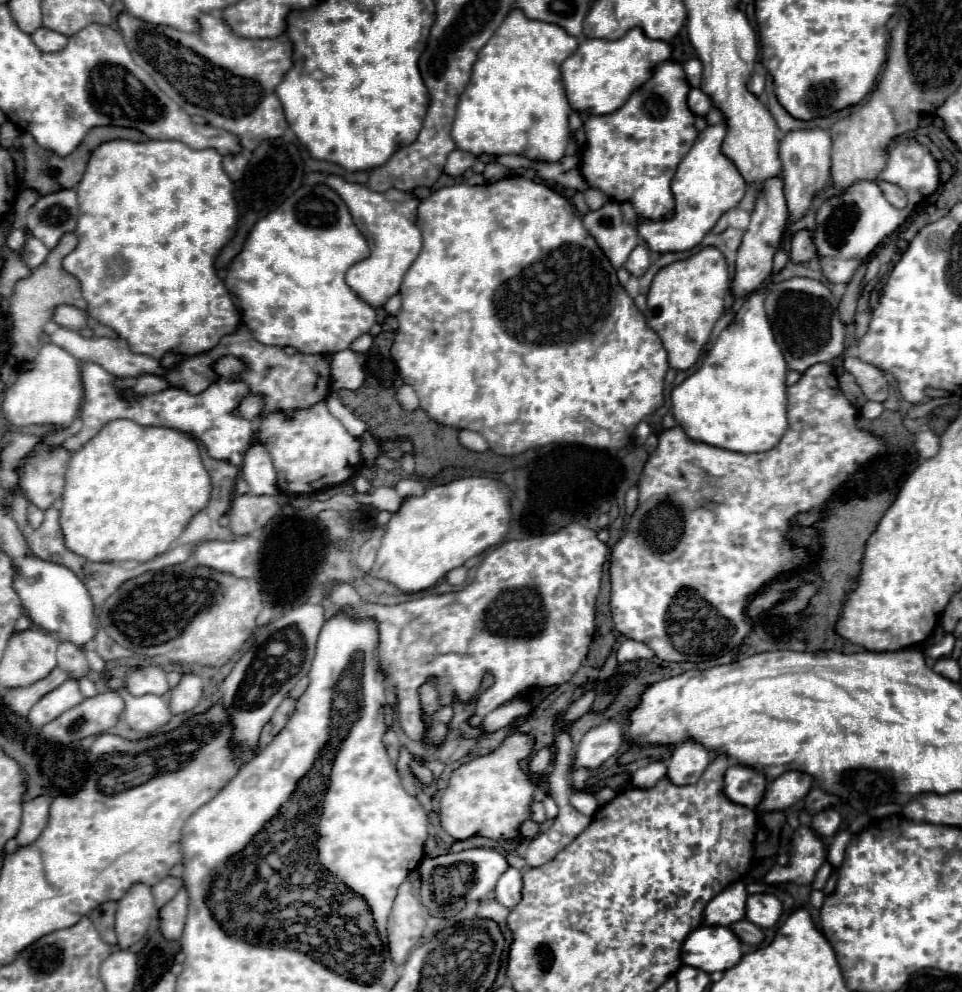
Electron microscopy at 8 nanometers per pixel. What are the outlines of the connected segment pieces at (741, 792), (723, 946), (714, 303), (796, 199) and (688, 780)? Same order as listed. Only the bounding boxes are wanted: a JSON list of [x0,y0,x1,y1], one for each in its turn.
[[723,764,767,808],[681,926,743,974],[645,246,729,370],[779,128,831,240],[667,742,709,784]]

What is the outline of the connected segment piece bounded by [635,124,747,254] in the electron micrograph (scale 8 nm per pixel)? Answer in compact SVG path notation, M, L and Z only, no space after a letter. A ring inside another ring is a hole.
M725 124L707 126L681 160L675 178L671 182L671 192L675 196L675 210L669 218L649 220L637 218L635 226L639 236L645 240L651 252L667 254L667 252L687 252L695 248L703 236L715 226L719 216L731 208L735 208L745 196L747 184L735 164L721 154L721 142L725 138Z

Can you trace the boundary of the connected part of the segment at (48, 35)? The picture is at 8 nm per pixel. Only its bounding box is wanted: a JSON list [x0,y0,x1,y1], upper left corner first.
[31,28,67,52]

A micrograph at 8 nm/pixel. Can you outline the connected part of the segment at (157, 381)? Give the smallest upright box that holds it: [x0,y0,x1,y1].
[133,374,167,394]

